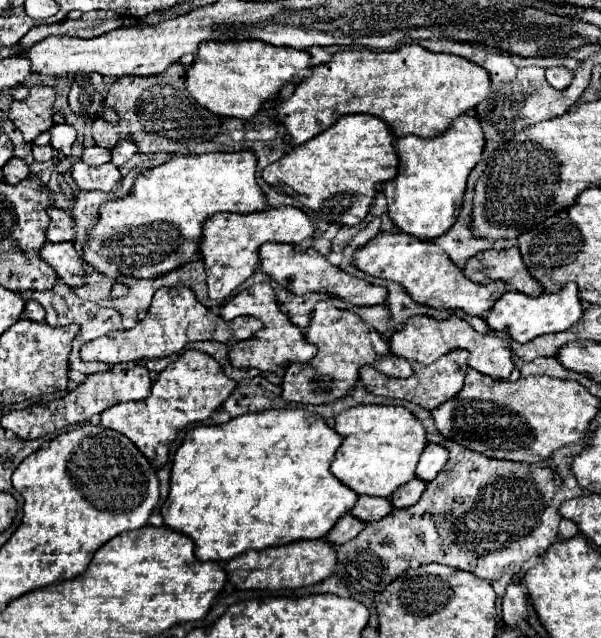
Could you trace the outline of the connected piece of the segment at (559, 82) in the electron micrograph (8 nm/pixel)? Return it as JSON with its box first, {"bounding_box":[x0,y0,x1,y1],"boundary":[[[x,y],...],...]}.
{"bounding_box":[545,66,573,90],"boundary":[[[559,66],[559,68],[547,68],[545,78],[547,78],[547,82],[549,82],[553,88],[563,90],[563,88],[567,88],[569,82],[573,80],[573,72],[571,72],[569,68],[563,68],[563,66]]]}

